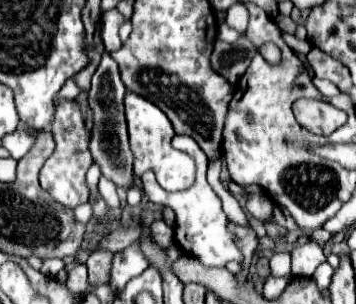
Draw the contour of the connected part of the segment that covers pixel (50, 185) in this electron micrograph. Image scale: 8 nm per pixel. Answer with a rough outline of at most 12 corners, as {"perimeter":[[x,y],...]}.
{"perimeter":[[74,101],[50,127],[56,149],[40,171],[54,201],[88,201],[90,131]]}

